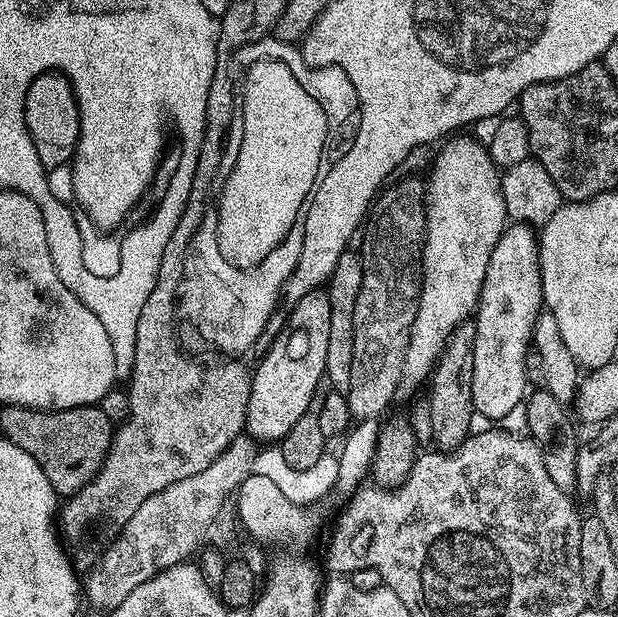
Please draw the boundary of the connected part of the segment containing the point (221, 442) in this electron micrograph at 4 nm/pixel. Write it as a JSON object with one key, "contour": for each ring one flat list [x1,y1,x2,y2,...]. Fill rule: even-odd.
{"contour":[[219,78,211,92,209,139,206,139,202,155,202,171,198,173,197,187,194,188,192,209,166,250,159,290,150,298,139,324,137,371,130,373,128,381,130,420,117,425,114,443,96,478,91,484,85,484,75,496,69,497,60,508,61,539,71,549,75,548,72,560,82,570,89,570,97,564,103,552,148,498,174,482,192,478,194,474,200,474,200,470,208,470,208,466,228,450,230,443,246,432,251,369,236,362,225,370,202,372,193,364,185,364,174,351,174,341,170,336,171,301,182,270,183,249,189,239,189,230,198,223,200,201,207,185,205,178,218,160,218,142,221,128,229,119,229,105,227,86]]}

